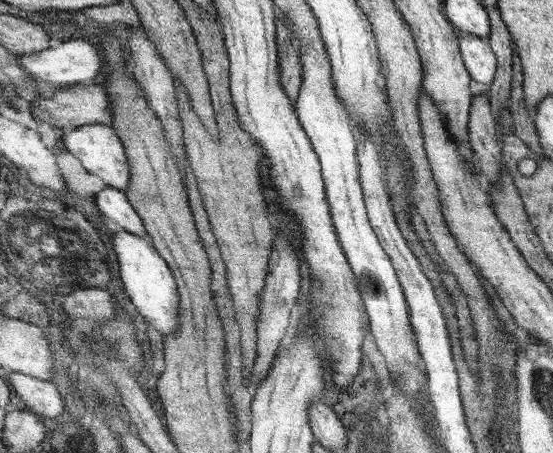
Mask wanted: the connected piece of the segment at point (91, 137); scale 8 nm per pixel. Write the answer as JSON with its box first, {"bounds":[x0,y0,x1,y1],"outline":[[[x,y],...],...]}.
{"bounds":[62,123,130,192],"outline":[[[104,123],[79,126],[66,130],[62,141],[66,150],[77,156],[81,161],[81,165],[89,173],[102,177],[107,185],[116,187],[121,191],[125,192],[129,187],[130,165],[128,164],[124,143],[113,126]]]}

